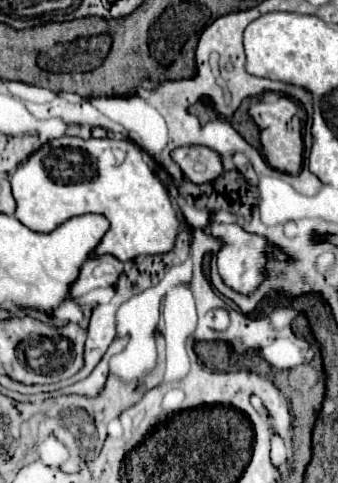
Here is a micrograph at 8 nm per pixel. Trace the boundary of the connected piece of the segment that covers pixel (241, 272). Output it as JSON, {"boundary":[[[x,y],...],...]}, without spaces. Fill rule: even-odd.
{"boundary":[[[211,223],[211,233],[223,241],[223,249],[219,251],[219,257],[217,257],[219,275],[225,281],[225,285],[229,285],[231,289],[235,289],[239,293],[251,293],[259,285],[261,265],[267,259],[267,251],[269,251],[269,255],[283,257],[275,247],[267,245],[263,237],[245,233],[237,223]]]}

